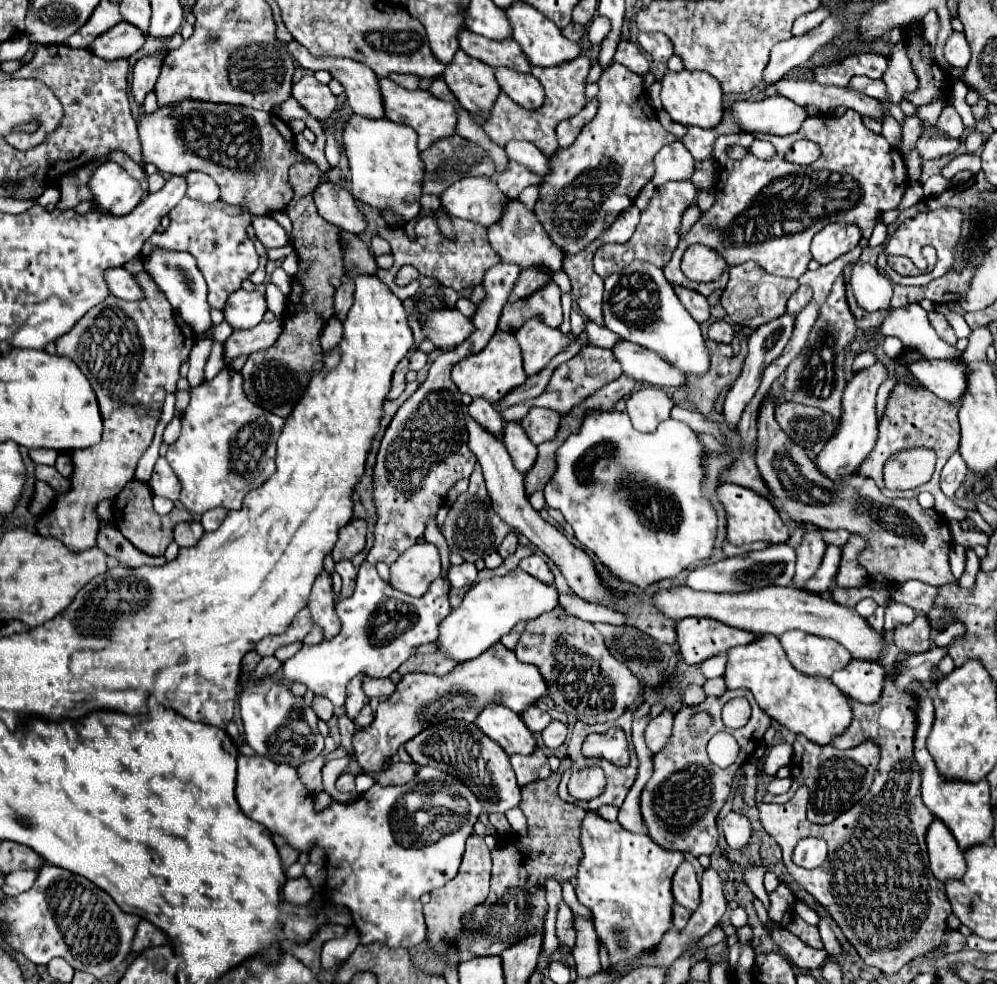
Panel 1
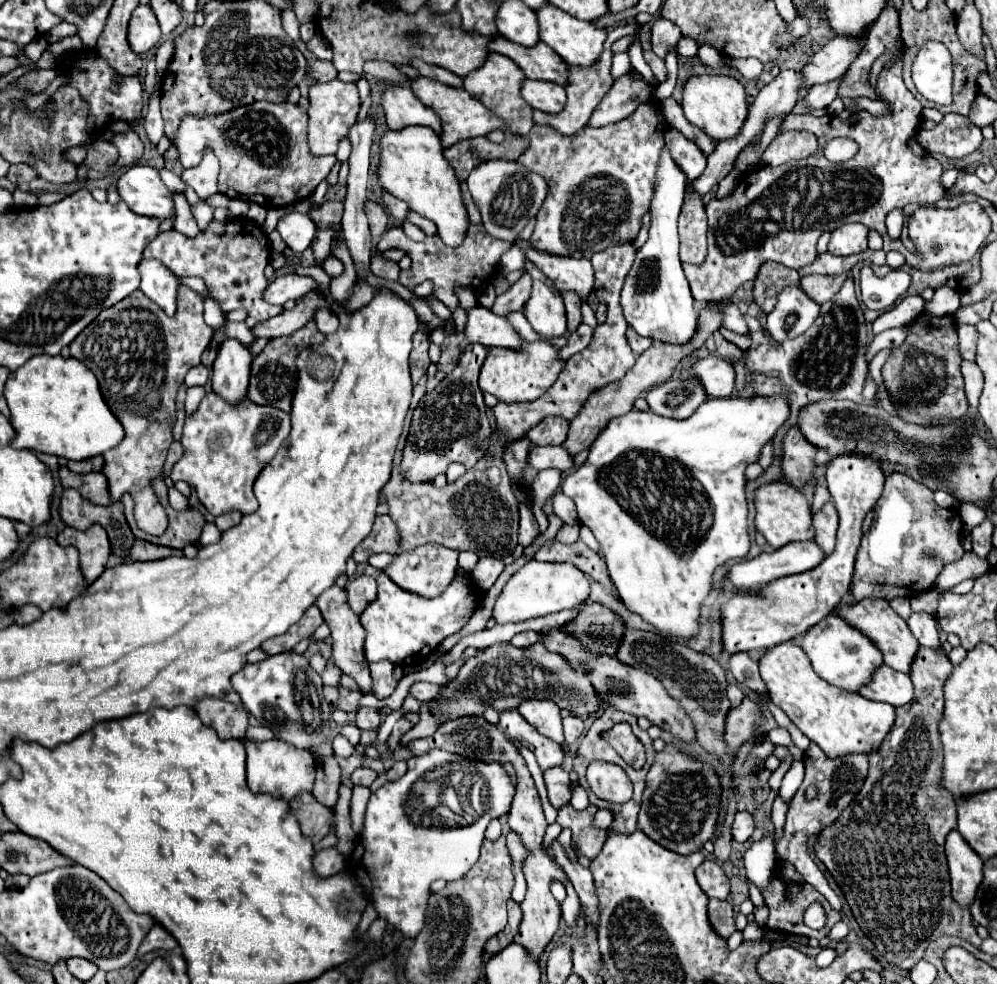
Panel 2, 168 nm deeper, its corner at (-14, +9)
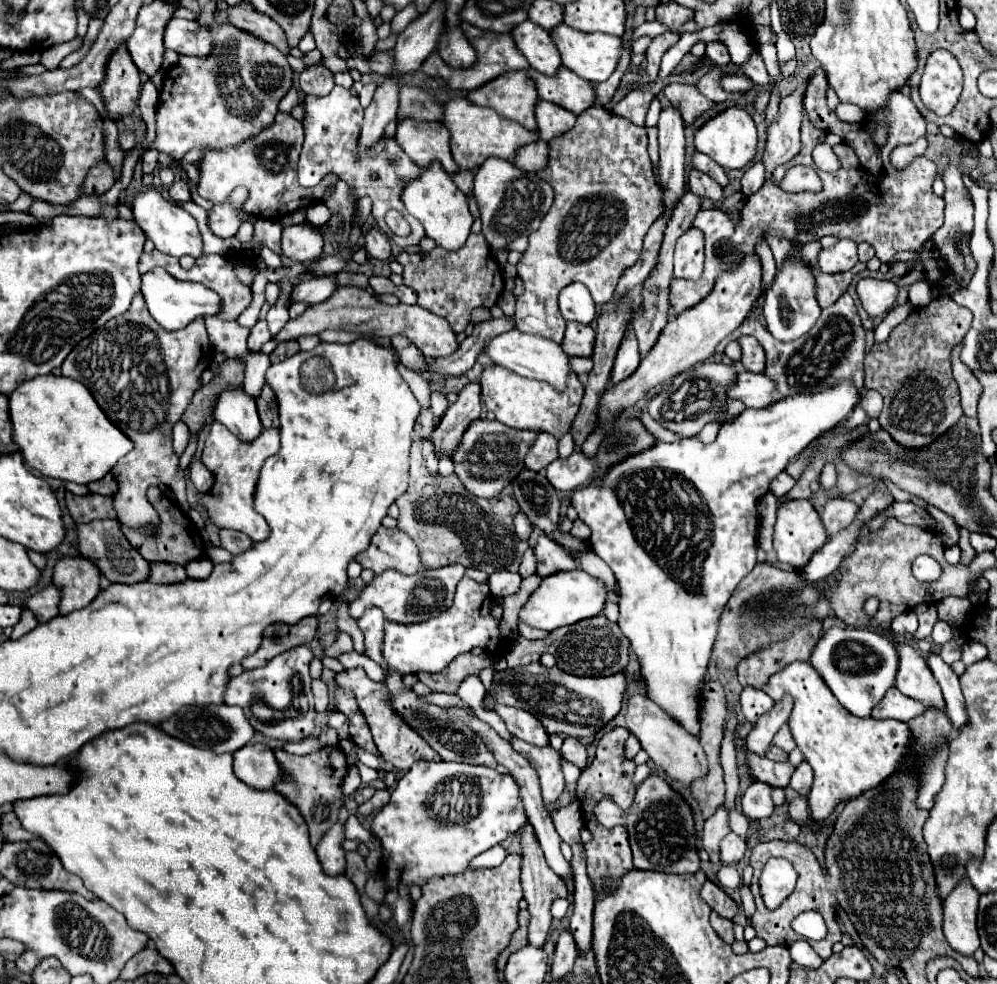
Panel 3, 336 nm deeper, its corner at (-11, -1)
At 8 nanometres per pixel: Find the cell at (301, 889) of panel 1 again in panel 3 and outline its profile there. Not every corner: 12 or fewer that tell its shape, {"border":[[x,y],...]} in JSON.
{"border":[[342,807],[336,825],[316,845],[328,875],[346,869],[342,849],[348,811]]}

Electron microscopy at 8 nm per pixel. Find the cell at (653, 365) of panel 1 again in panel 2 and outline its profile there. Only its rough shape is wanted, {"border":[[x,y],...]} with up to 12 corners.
{"border":[[703,357],[687,365],[711,397],[729,397],[735,387],[733,363]]}

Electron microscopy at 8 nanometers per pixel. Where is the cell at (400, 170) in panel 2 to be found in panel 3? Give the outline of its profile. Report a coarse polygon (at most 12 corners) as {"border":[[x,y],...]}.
{"border":[[432,163],[402,201],[446,251],[466,243],[474,217],[452,177]]}

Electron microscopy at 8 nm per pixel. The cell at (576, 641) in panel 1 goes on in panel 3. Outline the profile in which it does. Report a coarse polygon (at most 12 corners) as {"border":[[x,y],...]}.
{"border":[[646,695],[628,701],[626,723],[670,779],[708,775],[706,753]]}

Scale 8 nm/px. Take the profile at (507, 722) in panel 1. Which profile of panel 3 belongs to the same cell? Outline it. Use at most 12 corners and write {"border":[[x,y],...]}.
{"border":[[512,737],[540,779],[544,807],[564,791],[560,753]]}

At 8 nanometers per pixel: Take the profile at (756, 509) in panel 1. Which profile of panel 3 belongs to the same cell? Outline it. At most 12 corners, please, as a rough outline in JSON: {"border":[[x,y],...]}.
{"border":[[806,499],[778,507],[774,549],[796,569],[828,541]]}

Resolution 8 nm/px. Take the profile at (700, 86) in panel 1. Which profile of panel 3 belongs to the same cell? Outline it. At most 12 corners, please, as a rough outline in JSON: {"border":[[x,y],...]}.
{"border":[[728,107],[694,143],[724,169],[746,169],[758,133],[744,109]]}

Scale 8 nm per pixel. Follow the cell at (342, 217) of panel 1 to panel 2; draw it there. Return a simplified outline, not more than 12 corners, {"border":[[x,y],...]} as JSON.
{"border":[[365,201],[371,235],[379,239],[389,223],[383,205]]}

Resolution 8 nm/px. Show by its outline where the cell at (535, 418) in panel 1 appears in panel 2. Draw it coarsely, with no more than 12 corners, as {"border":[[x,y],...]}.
{"border":[[545,417],[527,437],[535,445],[561,445],[569,421]]}

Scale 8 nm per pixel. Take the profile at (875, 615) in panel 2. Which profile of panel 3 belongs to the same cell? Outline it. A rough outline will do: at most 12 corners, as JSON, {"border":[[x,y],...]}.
{"border":[[910,645],[900,653],[896,687],[924,707],[946,711],[928,663]]}

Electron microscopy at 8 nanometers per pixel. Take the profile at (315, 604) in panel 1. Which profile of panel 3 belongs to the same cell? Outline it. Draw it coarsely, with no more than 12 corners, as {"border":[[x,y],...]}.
{"border":[[364,669],[336,683],[356,693],[380,755],[398,771],[438,761],[388,703],[388,689]]}

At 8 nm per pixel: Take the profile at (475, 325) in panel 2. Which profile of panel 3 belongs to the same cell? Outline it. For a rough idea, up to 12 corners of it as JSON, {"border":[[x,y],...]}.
{"border":[[518,329],[486,355],[522,377],[564,391],[574,373],[558,343]]}

